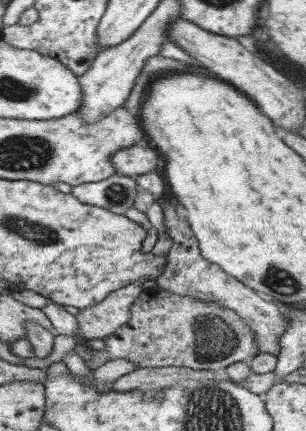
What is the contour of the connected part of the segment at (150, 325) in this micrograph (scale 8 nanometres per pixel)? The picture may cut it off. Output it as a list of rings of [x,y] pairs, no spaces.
[[[156,286],[144,288],[135,298],[128,310],[128,320],[121,324],[112,333],[102,338],[104,349],[94,350],[92,357],[85,362],[86,366],[93,369],[102,366],[115,358],[124,358],[145,368],[176,367],[190,368],[197,371],[213,371],[226,368],[234,362],[248,361],[261,349],[257,344],[248,325],[233,310],[217,305],[216,302],[204,302],[198,298],[178,296]]]

